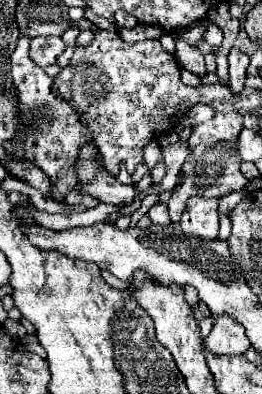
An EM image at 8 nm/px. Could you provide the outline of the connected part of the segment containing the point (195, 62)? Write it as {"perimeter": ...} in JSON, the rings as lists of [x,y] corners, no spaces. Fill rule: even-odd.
{"perimeter":[[[175,41],[175,45],[177,45],[175,59],[177,59],[179,67],[189,69],[197,77],[203,77],[207,71],[205,71],[205,61],[203,61],[203,55],[199,53],[199,49],[195,49],[193,45],[187,45],[185,41]]]}

